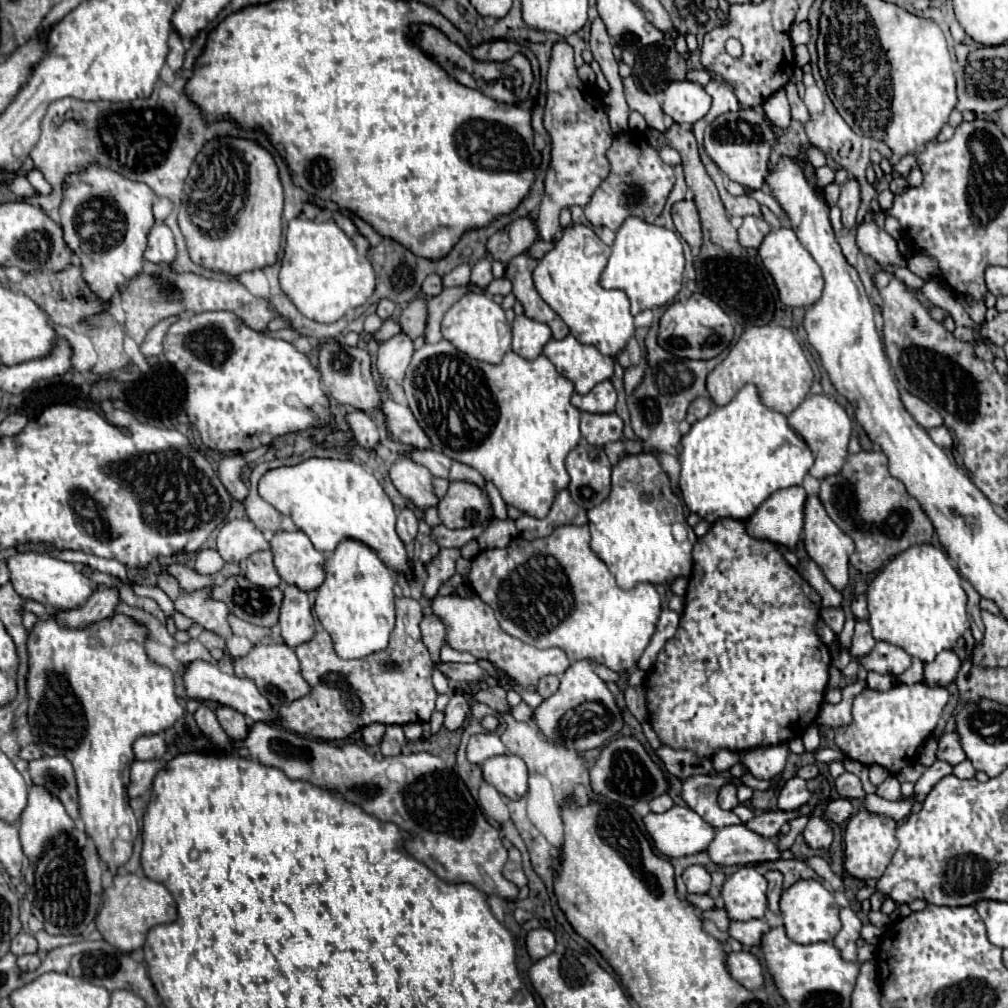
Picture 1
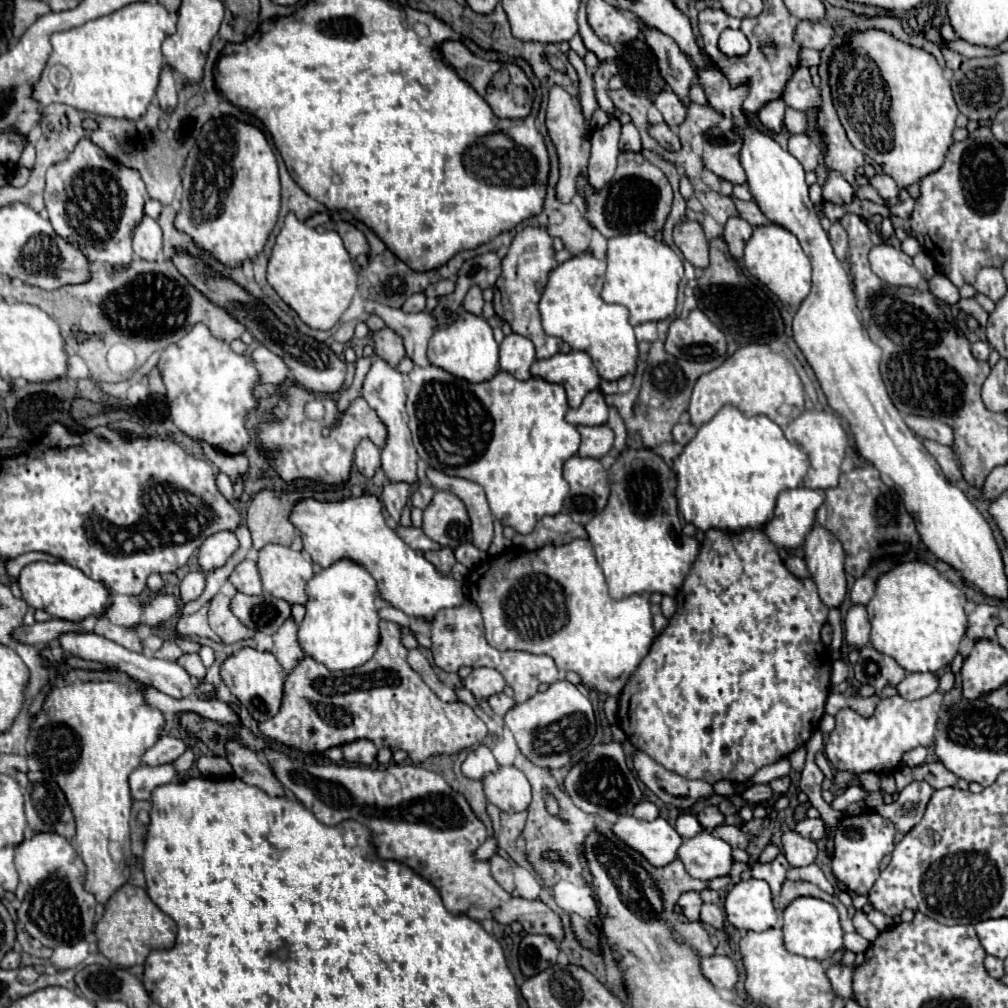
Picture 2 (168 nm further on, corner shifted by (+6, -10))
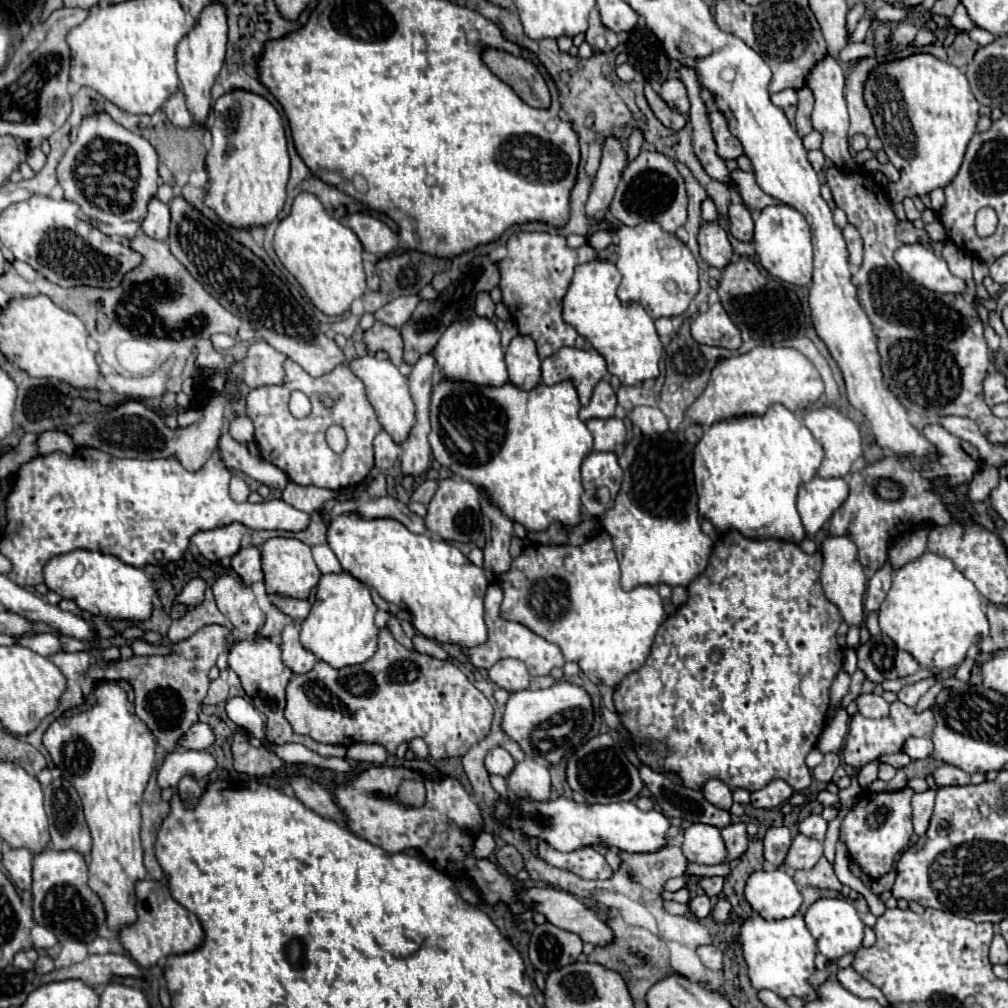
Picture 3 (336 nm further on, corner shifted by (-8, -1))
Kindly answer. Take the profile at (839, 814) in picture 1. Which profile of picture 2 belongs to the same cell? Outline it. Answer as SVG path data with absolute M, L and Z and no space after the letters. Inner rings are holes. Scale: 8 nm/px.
M804 818L798 822L796 826L796 832L806 836L806 838L812 838L812 840L820 840L826 836L826 826L822 822L822 818Z

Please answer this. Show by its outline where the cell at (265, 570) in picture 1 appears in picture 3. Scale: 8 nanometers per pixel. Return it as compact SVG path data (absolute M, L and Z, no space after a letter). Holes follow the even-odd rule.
M256 547L240 549L232 557L232 569L244 579L246 585L262 581L264 575L262 575L262 567L260 567L260 549L256 549Z

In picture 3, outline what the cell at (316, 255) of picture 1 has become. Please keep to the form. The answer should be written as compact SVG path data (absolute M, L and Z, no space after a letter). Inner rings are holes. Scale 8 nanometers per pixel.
M302 193L294 199L290 215L276 227L274 251L282 265L304 287L310 301L326 315L344 315L350 309L350 303L366 291L362 245L358 237L354 231L328 215L316 195Z

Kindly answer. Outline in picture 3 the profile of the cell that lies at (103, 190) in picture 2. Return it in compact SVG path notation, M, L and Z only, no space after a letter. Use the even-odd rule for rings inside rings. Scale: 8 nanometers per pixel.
M92 113L80 123L76 141L68 147L68 151L60 159L56 167L56 175L58 175L58 183L64 189L64 197L80 205L80 213L84 219L100 227L102 233L130 237L130 239L140 231L140 221L146 217L146 205L156 195L160 181L158 157L150 141L124 129L108 113Z

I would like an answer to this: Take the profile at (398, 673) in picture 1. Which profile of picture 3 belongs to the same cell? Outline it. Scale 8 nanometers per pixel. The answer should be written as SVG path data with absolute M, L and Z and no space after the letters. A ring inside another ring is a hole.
M384 627L378 633L378 649L368 661L344 669L334 669L328 663L318 661L310 673L296 675L286 687L284 715L294 733L308 735L314 741L342 747L350 747L352 743L378 743L388 755L394 755L400 743L420 737L428 743L430 757L440 761L448 757L462 757L474 743L488 735L492 705L452 661L440 661L430 655L408 651Z

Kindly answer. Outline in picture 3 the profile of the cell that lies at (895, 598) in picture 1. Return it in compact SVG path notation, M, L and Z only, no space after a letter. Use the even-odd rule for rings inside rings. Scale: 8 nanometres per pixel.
M930 551L894 573L892 587L878 613L882 633L890 635L896 647L910 651L910 655L930 671L948 671L958 667L970 645L980 643L988 635L984 597L950 559Z

